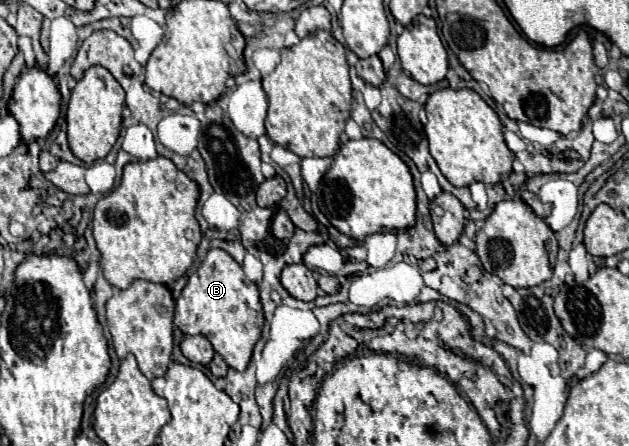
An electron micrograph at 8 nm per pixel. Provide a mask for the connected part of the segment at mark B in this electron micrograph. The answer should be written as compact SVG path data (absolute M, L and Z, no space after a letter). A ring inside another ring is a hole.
M212 248L176 300L174 324L184 334L206 336L226 364L242 372L252 358L254 344L258 342L264 324L258 286L246 278L242 266L226 250Z

